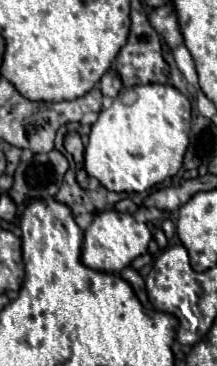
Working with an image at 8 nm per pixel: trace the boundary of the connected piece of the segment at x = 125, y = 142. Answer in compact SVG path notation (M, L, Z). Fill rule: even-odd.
M169 84L123 88L91 126L85 146L85 170L111 192L145 192L179 172L190 130L191 104L177 88Z

